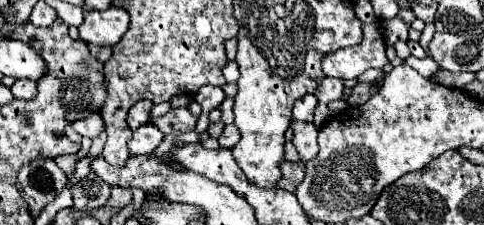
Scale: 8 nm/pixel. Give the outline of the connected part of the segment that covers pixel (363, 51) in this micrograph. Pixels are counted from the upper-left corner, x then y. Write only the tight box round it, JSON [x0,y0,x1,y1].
[322,22,386,78]

